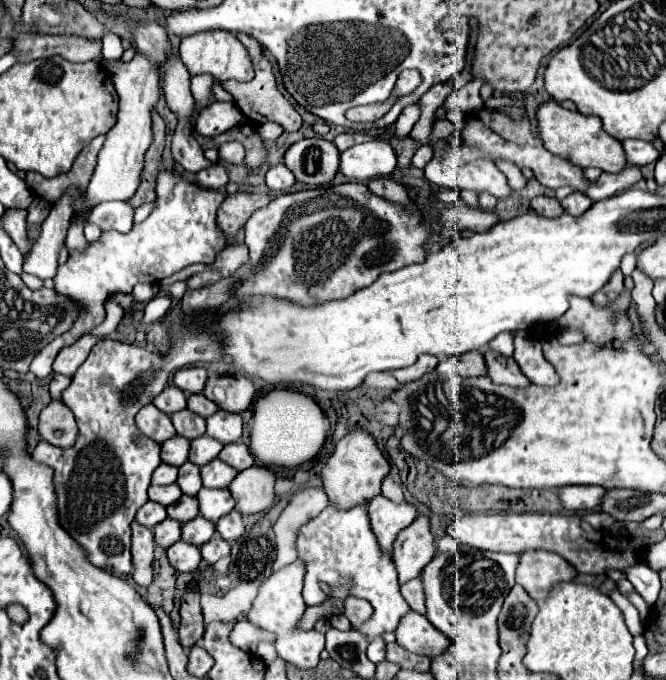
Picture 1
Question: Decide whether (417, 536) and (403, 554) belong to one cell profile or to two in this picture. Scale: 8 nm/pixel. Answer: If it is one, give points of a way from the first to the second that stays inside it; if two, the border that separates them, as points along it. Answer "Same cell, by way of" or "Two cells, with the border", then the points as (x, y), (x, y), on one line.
Same cell, by way of (411, 544)

